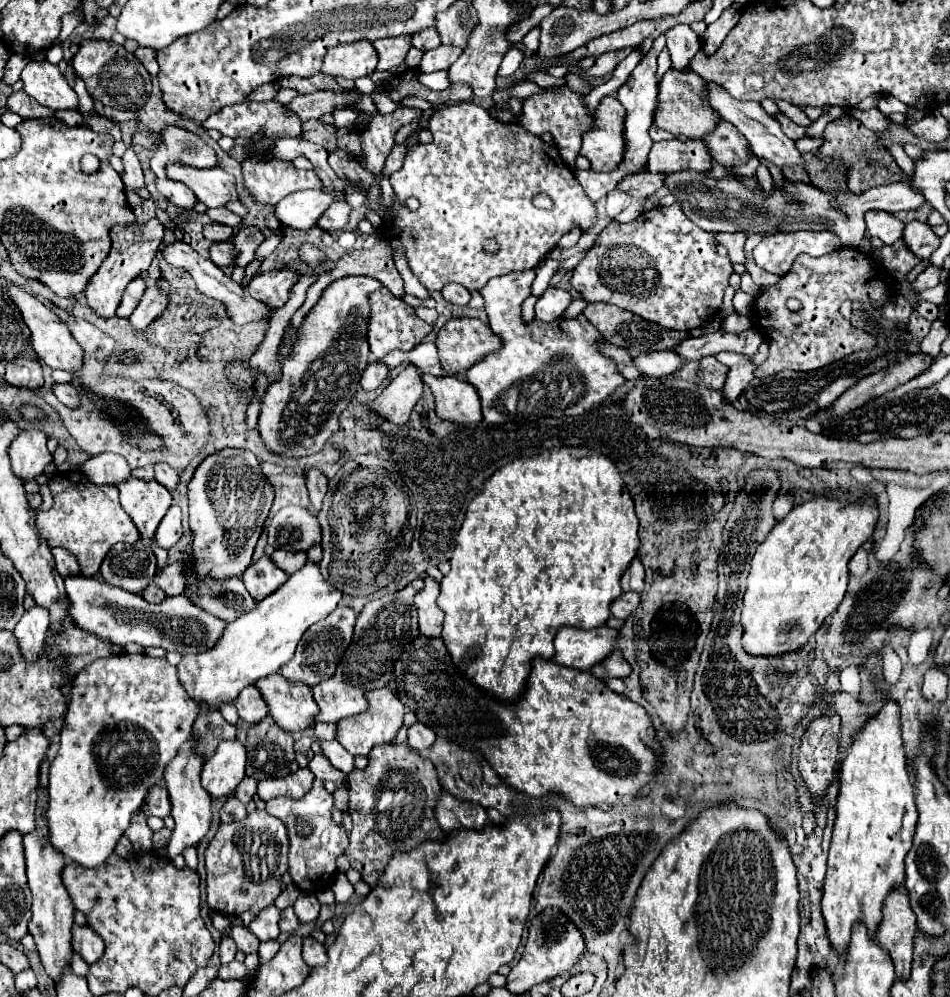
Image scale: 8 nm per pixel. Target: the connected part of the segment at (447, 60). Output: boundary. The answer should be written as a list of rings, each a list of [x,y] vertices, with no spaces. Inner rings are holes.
[[[440,45],[432,51],[426,51],[422,55],[422,61],[418,65],[420,73],[434,73],[434,71],[446,71],[458,57],[460,57],[460,49],[458,47],[448,47],[448,45]]]

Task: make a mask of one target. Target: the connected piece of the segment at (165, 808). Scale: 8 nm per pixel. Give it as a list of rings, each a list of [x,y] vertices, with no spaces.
[[[156,785],[152,789],[152,793],[148,795],[144,807],[142,807],[142,813],[146,815],[156,815],[156,817],[168,817],[170,815],[170,799],[168,799],[168,791],[162,787],[162,785]]]

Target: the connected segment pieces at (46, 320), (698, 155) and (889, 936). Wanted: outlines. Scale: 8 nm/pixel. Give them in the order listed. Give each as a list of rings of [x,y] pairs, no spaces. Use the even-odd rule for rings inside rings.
[[[8,287],[6,289],[8,295],[12,295],[14,303],[18,305],[18,309],[22,311],[22,317],[26,321],[26,325],[32,331],[32,345],[38,353],[38,357],[52,369],[62,369],[62,371],[70,371],[70,373],[78,373],[82,369],[82,359],[84,359],[84,349],[78,345],[78,341],[72,337],[70,329],[66,327],[64,321],[60,321],[52,309],[48,309],[46,305],[42,305],[34,295],[26,293],[22,287]]]
[[[660,141],[654,143],[648,155],[648,169],[652,173],[674,173],[674,171],[708,171],[712,167],[712,155],[704,141]]]
[[[904,887],[894,889],[894,893],[884,901],[882,913],[884,917],[876,941],[888,951],[896,969],[896,979],[906,981],[910,977],[914,937],[918,931],[916,917],[908,905],[908,891]]]

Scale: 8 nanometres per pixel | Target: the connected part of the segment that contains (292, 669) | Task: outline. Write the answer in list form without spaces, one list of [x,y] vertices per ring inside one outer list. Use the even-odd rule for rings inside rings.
[[[336,607],[324,621],[318,621],[316,625],[312,625],[312,629],[308,629],[308,633],[304,633],[304,637],[300,639],[300,645],[296,647],[294,659],[288,661],[280,669],[280,673],[292,683],[300,681],[308,687],[314,687],[320,681],[332,677],[342,655],[344,655],[344,651],[346,651],[346,647],[350,645],[354,621],[356,621],[356,613],[350,607]]]

